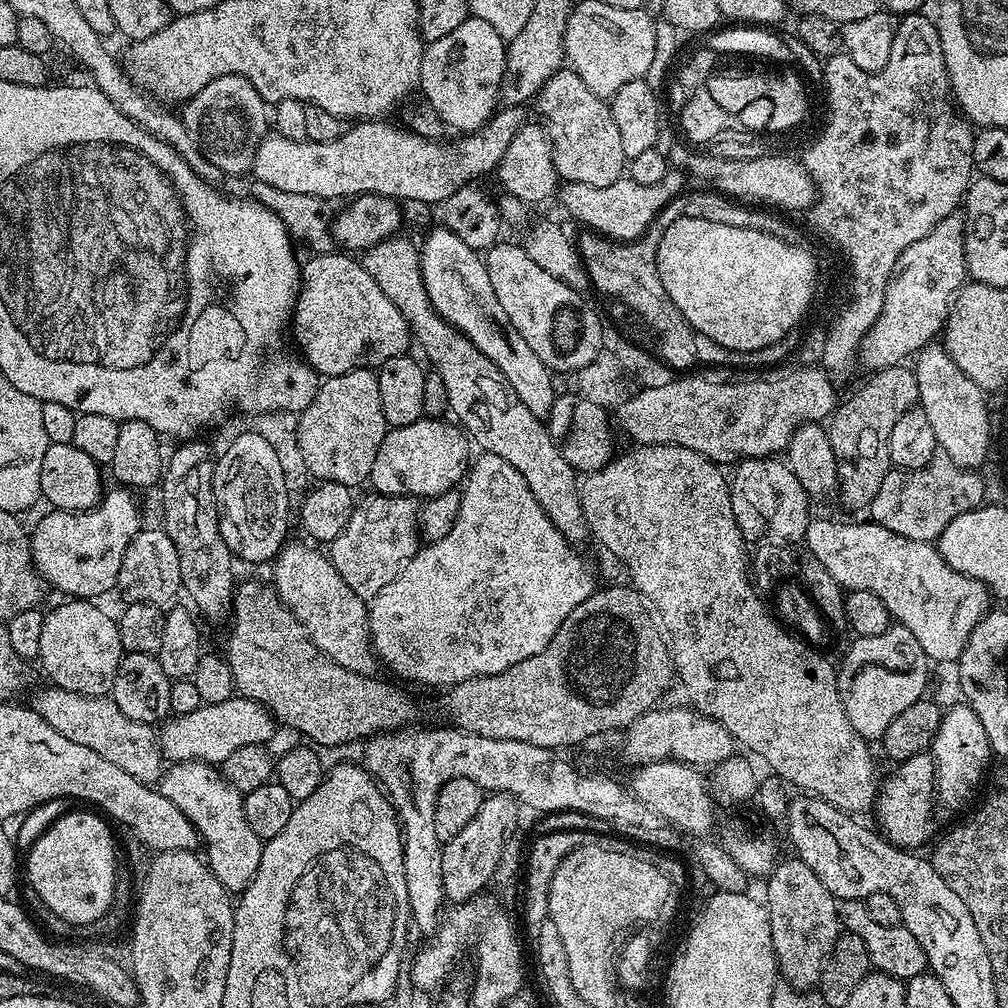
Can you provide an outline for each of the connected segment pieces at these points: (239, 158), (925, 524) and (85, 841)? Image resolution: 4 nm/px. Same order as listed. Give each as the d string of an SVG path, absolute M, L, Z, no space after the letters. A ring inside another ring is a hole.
M241 76L214 78L198 94L183 105L182 119L186 130L201 148L205 160L209 160L225 177L240 176L252 167L256 147L270 128L270 108L258 90Z
M936 451L926 466L922 466L913 472L903 470L891 470L882 481L870 505L871 523L878 526L886 526L894 534L902 534L902 538L914 538L929 542L939 541L942 530L958 518L958 514L966 514L970 510L981 507L983 498L984 480L979 471L970 468L959 468L944 452Z
M84 811L88 812L68 812L58 817L28 852L27 887L36 892L58 918L74 925L92 923L106 914L115 888L118 847L112 841L109 821L95 811Z

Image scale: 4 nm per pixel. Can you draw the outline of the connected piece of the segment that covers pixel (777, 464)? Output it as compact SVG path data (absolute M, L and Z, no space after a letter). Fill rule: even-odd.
M752 457L739 461L734 471L729 483L731 509L747 543L782 546L784 542L801 543L807 537L812 521L810 497L785 461L777 457Z

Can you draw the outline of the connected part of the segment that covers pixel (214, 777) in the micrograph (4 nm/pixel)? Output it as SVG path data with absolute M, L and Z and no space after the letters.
M200 760L169 763L158 781L158 790L170 798L170 802L174 802L186 818L190 818L204 843L202 852L214 878L218 878L230 894L243 892L258 870L264 849L258 834L254 834L254 830L250 830L250 822L246 822L243 795L224 779L219 767L203 764Z

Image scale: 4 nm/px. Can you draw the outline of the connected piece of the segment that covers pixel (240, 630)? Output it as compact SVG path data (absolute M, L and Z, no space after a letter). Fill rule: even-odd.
M248 580L244 585L241 583L234 593L234 614L235 612L236 625L229 630L228 645L222 652L236 679L236 692L268 709L283 727L285 724L286 727L309 736L313 745L323 749L322 747L336 748L351 740L363 741L381 732L403 730L417 723L416 704L402 689L395 688L376 676L363 676L354 670L346 670L322 654L298 618L294 618L292 609L280 601L280 595L271 583L259 584L256 580Z

